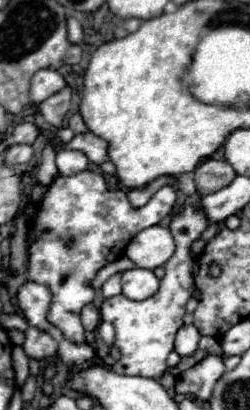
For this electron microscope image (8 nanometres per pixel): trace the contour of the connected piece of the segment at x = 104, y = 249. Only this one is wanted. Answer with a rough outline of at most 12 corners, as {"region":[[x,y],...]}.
{"region":[[100,172],[58,174],[28,228],[28,282],[84,342],[96,272],[172,212],[134,208]]}

